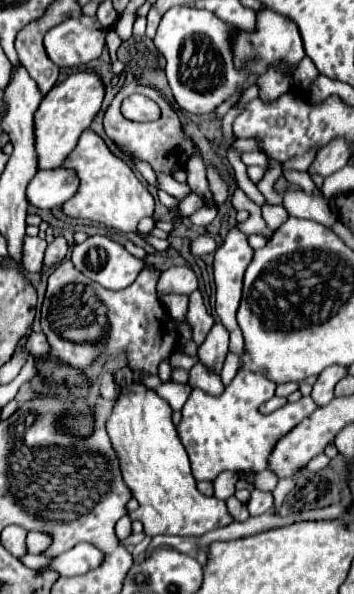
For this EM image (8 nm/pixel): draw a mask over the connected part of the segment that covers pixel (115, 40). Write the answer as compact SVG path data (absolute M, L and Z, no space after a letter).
M112 30L112 31L107 32L105 47L109 51L111 60L113 62L117 63L118 58L116 55L116 52L117 52L119 46L121 45L121 43L122 43L122 41L119 38L119 36L117 36L115 31Z

